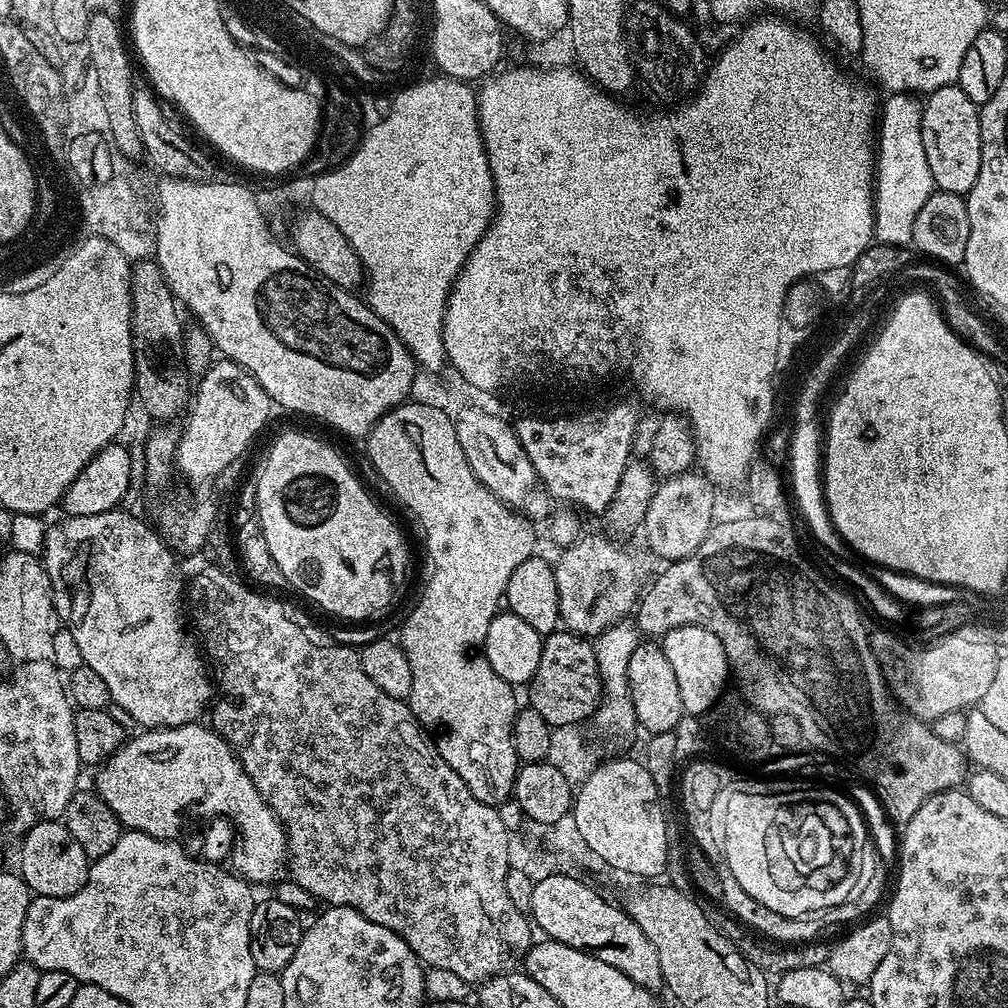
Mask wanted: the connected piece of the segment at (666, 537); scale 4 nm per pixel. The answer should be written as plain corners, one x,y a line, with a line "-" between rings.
696,470
667,477
657,483
654,498
650,498
650,506
646,506
642,525
643,543
657,561
681,560
702,546
716,516
718,496
715,490
713,481

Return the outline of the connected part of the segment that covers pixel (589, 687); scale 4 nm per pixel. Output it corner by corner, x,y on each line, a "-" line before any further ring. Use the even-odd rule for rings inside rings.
557,630
543,637
542,658
538,658
538,670
526,685
527,703
553,728
583,725
583,720
593,717
600,707
602,689
596,649
591,639
575,632

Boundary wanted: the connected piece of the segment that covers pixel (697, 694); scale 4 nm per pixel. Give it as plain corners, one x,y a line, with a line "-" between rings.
687,624
667,632
662,638
662,647
674,670
678,695
682,698
685,713
697,718
711,713
721,699
719,696
724,692
724,683
730,680
728,659
726,650
722,650
722,642
718,642
718,638
700,624

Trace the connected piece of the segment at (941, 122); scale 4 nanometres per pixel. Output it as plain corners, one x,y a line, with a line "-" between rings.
959,83
947,84
927,93
922,110
922,146
926,146
926,162
930,162
930,174
941,192
967,194
978,178
982,166
982,130
980,129
980,108
962,94

